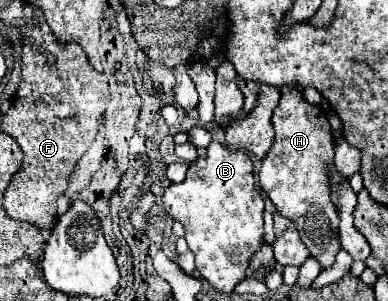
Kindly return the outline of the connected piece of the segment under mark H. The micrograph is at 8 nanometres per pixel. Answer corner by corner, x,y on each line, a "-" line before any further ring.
282,86
278,90
280,102
272,116
274,144
262,158
258,180
278,212
296,224
296,230
310,254
322,264
322,268
330,268
330,260
334,260
340,250
340,218
330,200
326,174
326,166
334,160
334,136
324,110
306,102
300,86

